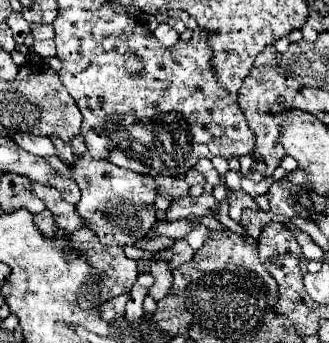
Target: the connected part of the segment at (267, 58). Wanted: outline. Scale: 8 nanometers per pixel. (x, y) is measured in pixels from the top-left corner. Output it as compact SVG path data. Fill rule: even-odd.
M273 45L267 46L255 59L254 66L277 65L277 55Z

